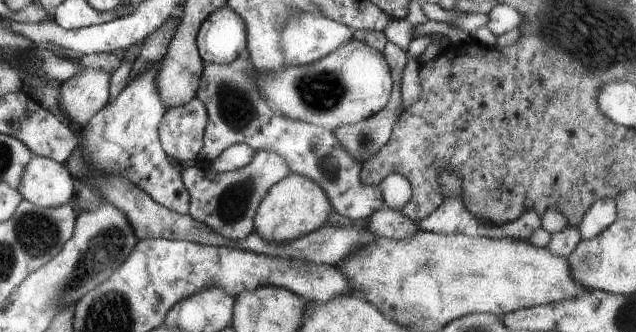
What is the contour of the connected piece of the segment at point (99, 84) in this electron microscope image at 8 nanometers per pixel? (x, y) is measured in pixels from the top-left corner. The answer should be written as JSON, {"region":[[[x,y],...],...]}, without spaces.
{"region":[[[86,68],[60,84],[58,106],[69,124],[83,127],[108,100],[110,72]]]}

